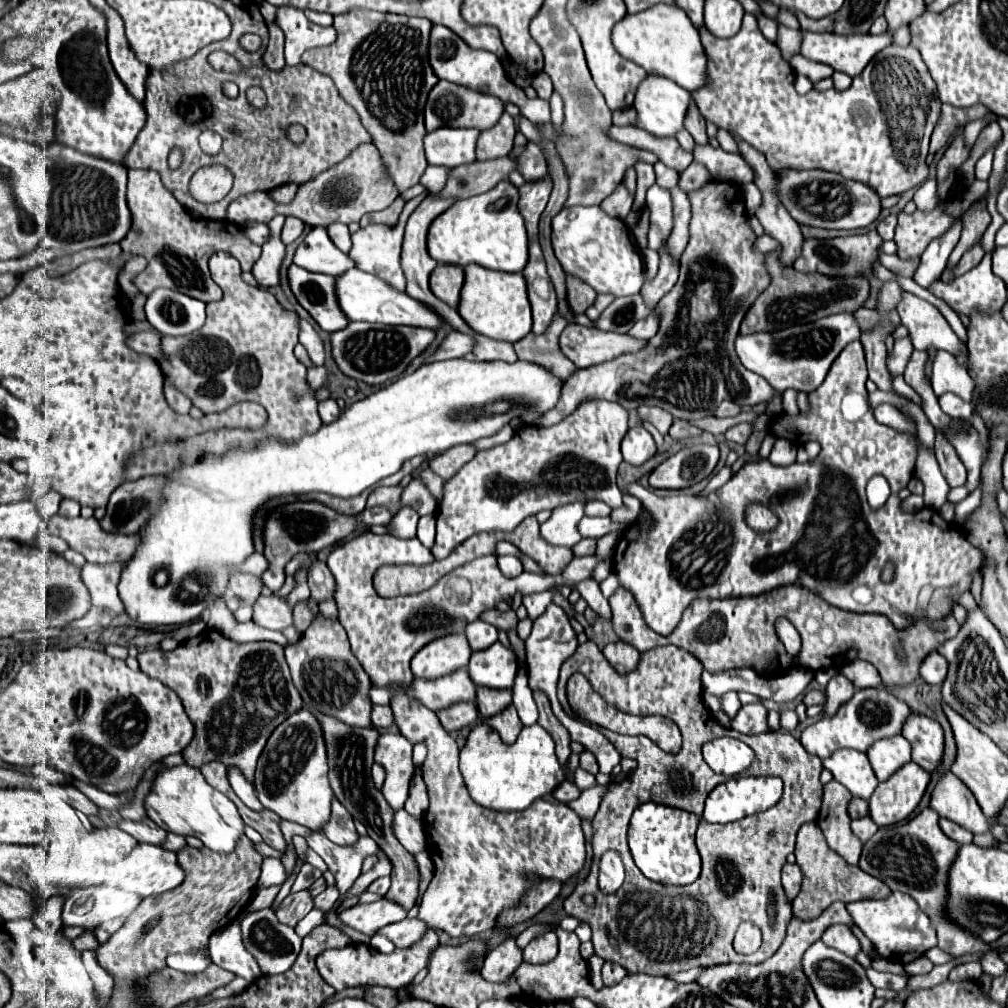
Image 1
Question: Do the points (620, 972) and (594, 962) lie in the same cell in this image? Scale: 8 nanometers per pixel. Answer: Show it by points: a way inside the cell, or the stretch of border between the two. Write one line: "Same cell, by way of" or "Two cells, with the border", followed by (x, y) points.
Two cells, with the border (605, 987), (605, 984), (603, 984), (603, 978), (601, 978), (601, 972), (603, 969), (603, 964), (605, 964), (606, 961)

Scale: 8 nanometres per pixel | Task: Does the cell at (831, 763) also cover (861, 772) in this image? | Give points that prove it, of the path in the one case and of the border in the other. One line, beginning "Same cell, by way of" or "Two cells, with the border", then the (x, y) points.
Same cell, by way of (846, 766)

